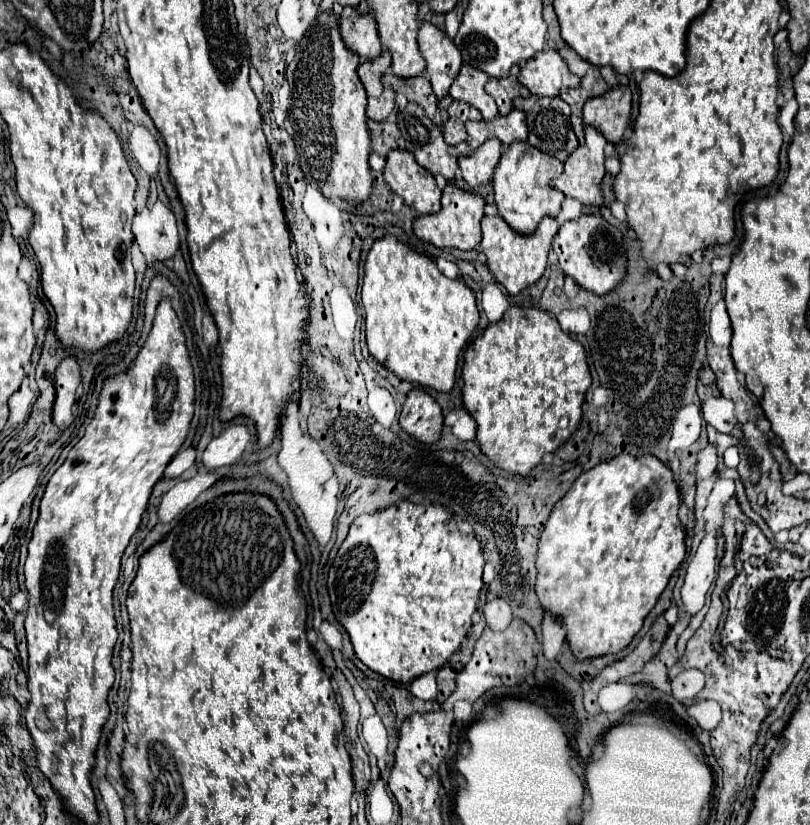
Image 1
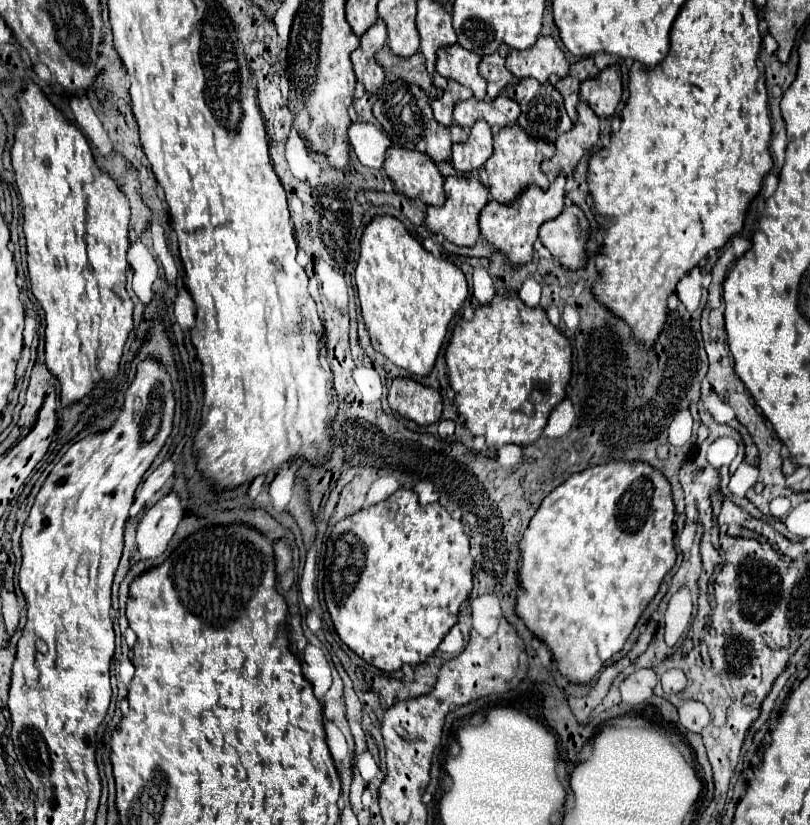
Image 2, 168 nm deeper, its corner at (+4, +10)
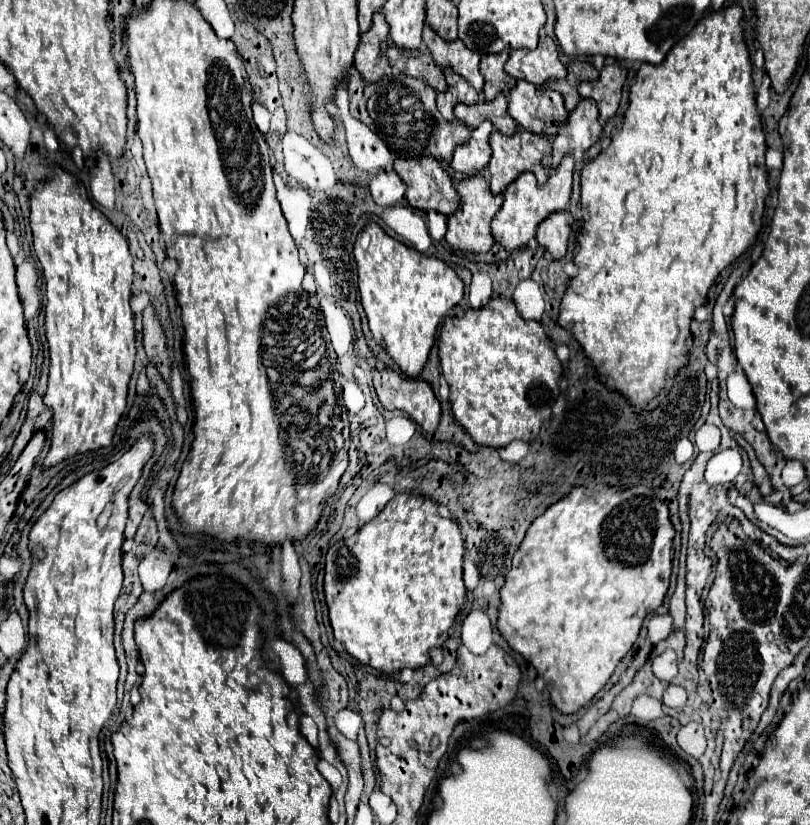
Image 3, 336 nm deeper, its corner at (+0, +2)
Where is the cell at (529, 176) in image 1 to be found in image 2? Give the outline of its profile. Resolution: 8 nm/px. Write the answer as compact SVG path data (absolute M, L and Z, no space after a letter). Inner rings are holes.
M505 126L499 134L495 134L493 140L495 140L495 150L493 150L493 156L485 162L485 170L489 174L489 192L495 202L511 204L513 198L517 198L521 192L525 192L531 184L535 184L543 190L549 188L549 180L541 170L541 162L554 155L553 146L549 146L547 142L541 142L541 140L535 142L519 126Z

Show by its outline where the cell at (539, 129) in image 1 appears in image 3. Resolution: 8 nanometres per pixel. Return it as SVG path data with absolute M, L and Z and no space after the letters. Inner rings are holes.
M519 80L509 92L509 116L525 130L553 138L557 128L567 118L563 96L551 88L537 88L531 82Z

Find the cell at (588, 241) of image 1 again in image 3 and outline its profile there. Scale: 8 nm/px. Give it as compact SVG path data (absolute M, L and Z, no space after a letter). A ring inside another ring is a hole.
M569 210L553 212L539 224L535 238L553 256L553 260L559 260L565 256L571 224L573 224L573 216Z

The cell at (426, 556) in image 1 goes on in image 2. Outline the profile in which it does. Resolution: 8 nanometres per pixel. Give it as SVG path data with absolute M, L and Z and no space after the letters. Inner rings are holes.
M399 488L387 500L337 522L327 540L323 590L339 638L367 664L383 672L425 662L457 624L459 606L469 600L475 564L469 550L469 536L461 520L455 520L439 502L421 506L417 494L407 488Z

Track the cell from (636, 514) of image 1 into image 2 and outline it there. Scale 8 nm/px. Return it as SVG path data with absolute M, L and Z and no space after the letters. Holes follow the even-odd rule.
M611 460L609 464L599 464L595 468L587 468L583 472L577 472L575 476L569 476L559 488L555 488L539 506L535 516L529 522L529 528L523 534L523 540L519 544L521 550L521 562L519 562L519 580L521 580L521 592L517 598L517 614L523 618L527 628L541 640L547 642L553 658L559 664L561 674L565 674L571 682L587 684L601 668L603 664L617 654L627 636L633 632L639 616L647 608L647 604L655 598L665 574L675 564L675 546L673 546L673 518L675 518L675 506L671 498L671 484L663 476L661 470L653 468L647 462L623 462L623 460Z

